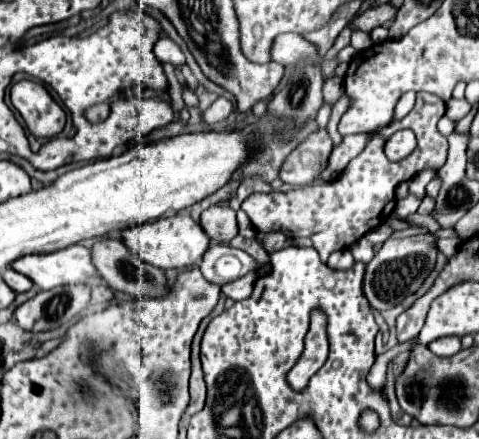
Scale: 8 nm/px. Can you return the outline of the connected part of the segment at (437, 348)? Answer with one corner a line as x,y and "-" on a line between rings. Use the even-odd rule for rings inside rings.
440,337
440,339
432,341
428,347
434,351
434,355
450,357
460,351
460,337

